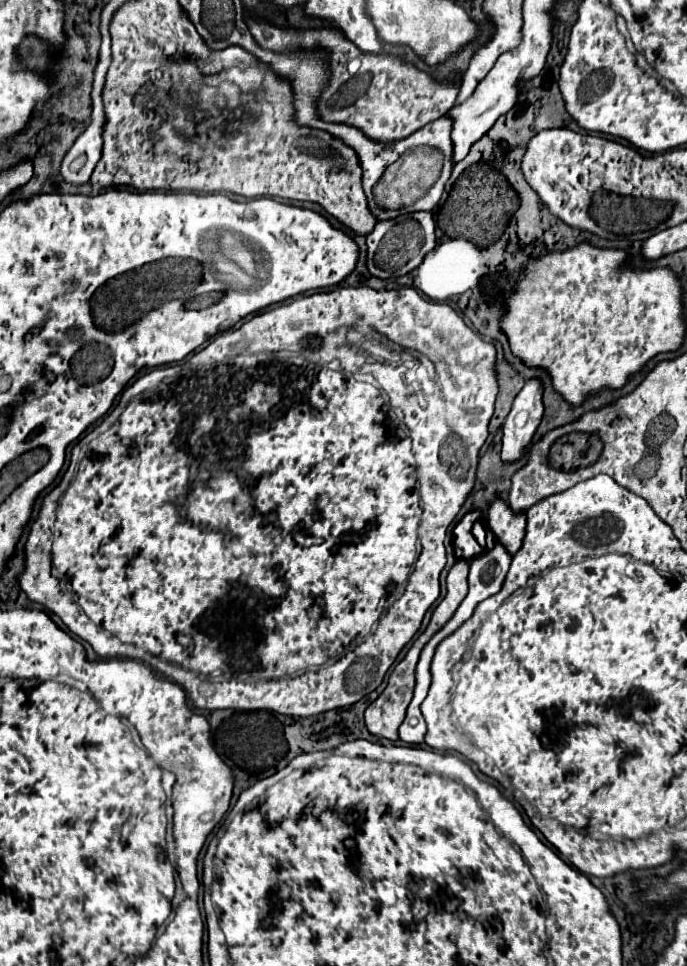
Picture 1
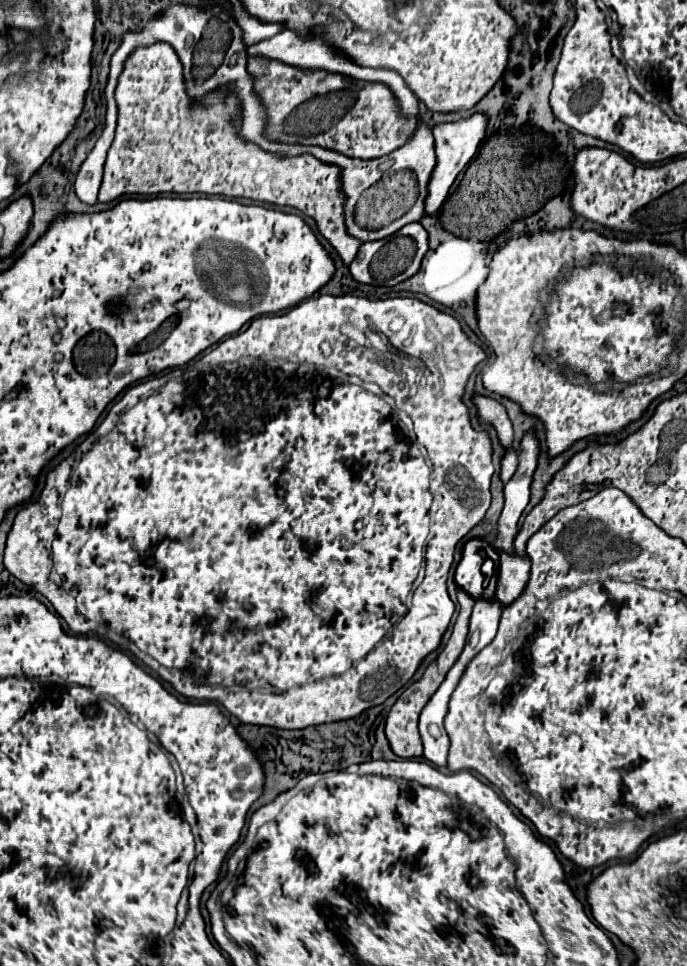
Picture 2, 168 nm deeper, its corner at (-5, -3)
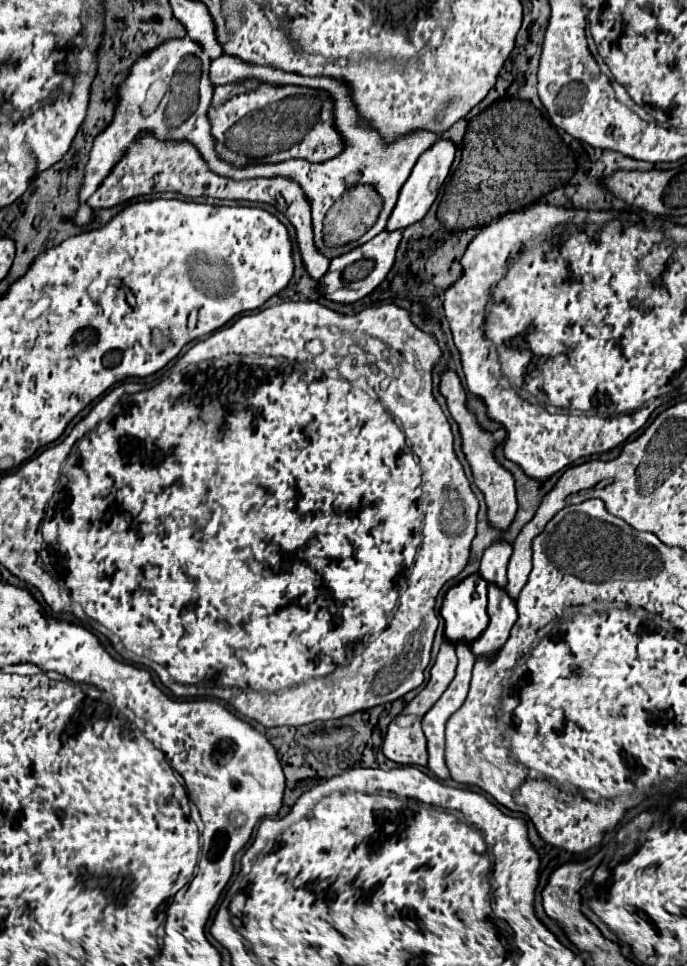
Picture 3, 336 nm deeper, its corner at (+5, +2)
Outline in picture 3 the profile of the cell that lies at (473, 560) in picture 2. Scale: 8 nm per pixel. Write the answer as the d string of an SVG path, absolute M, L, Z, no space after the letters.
M472 574L470 578L462 580L458 586L450 588L444 606L442 606L442 618L446 622L444 626L444 638L450 644L472 644L488 626L487 591L488 583L482 580L480 574Z

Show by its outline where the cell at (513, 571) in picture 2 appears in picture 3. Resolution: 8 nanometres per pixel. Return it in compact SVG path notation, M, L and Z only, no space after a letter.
M488 590L488 630L472 644L472 654L478 660L482 654L498 652L510 638L510 630L516 622L516 602L506 598L506 590Z

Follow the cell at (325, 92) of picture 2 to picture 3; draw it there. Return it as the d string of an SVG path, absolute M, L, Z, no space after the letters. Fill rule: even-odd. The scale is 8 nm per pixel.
M244 80L238 84L218 86L212 96L212 104L208 108L208 120L212 124L212 136L216 140L216 152L240 166L248 164L274 164L292 158L304 158L312 163L329 160L340 153L342 138L332 122L332 100L326 92L300 90L300 86L268 86L256 80ZM306 98L314 106L306 106Z

